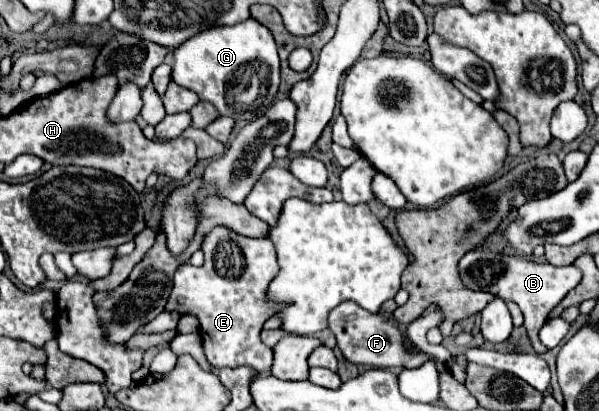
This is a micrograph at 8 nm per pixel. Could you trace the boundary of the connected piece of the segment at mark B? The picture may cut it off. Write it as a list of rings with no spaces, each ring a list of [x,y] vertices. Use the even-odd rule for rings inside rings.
[[[472,250],[462,256],[460,260],[460,278],[472,290],[492,292],[500,298],[512,300],[520,306],[524,314],[524,328],[530,338],[534,352],[544,354],[546,346],[538,340],[538,332],[548,320],[550,312],[562,302],[562,298],[578,286],[582,280],[582,272],[572,266],[552,266],[548,262],[532,262],[516,254],[502,254],[492,250]]]

